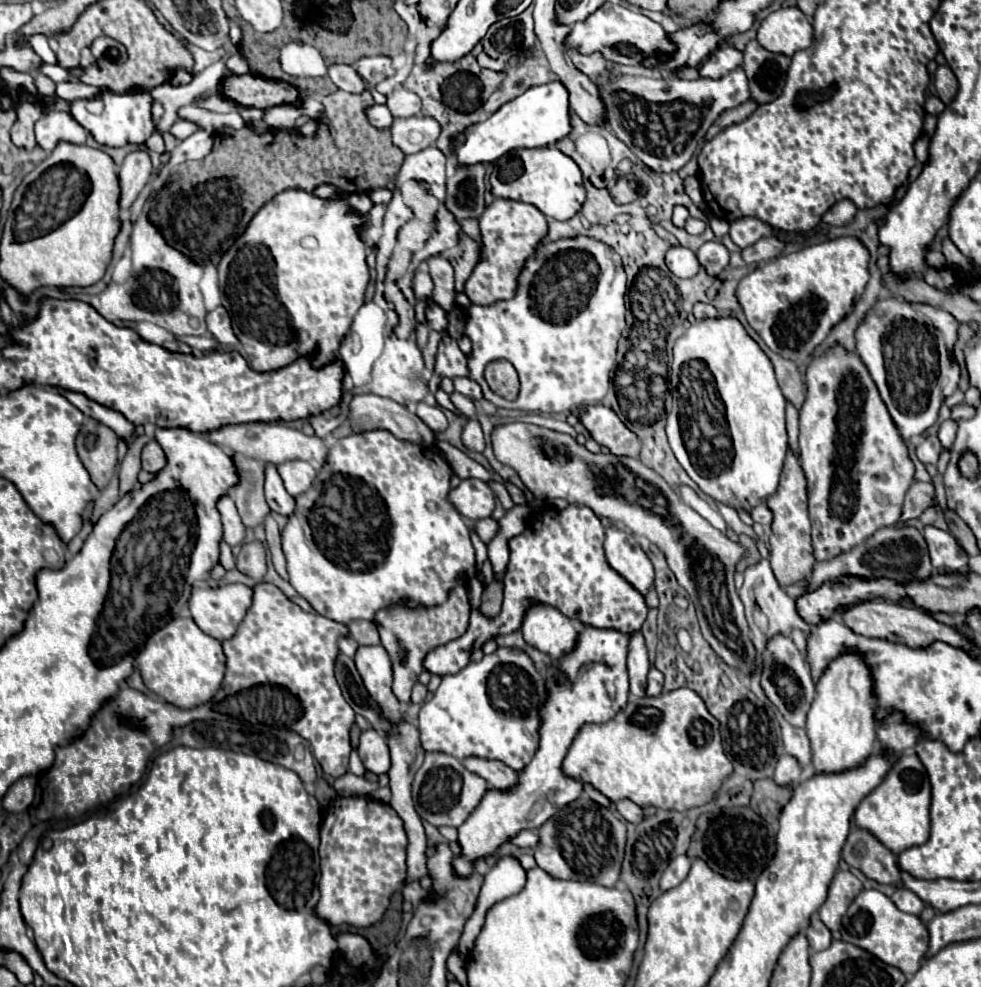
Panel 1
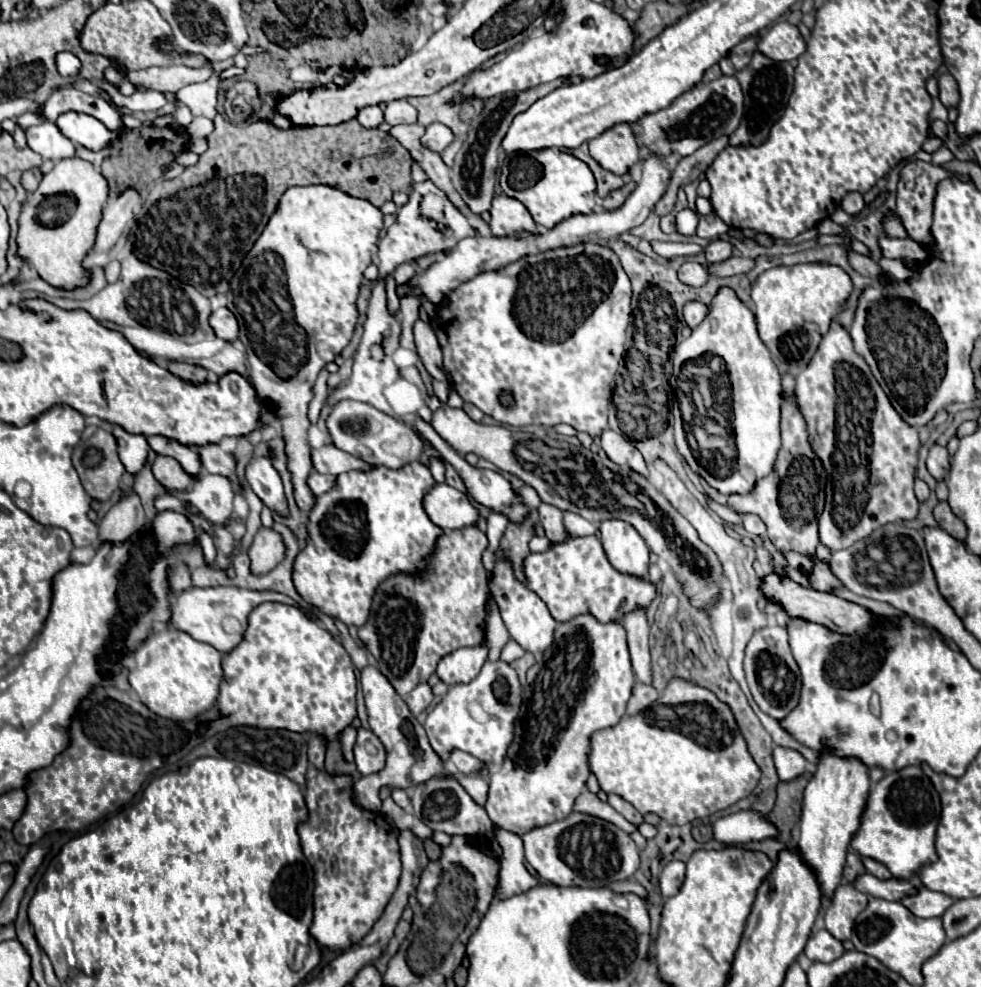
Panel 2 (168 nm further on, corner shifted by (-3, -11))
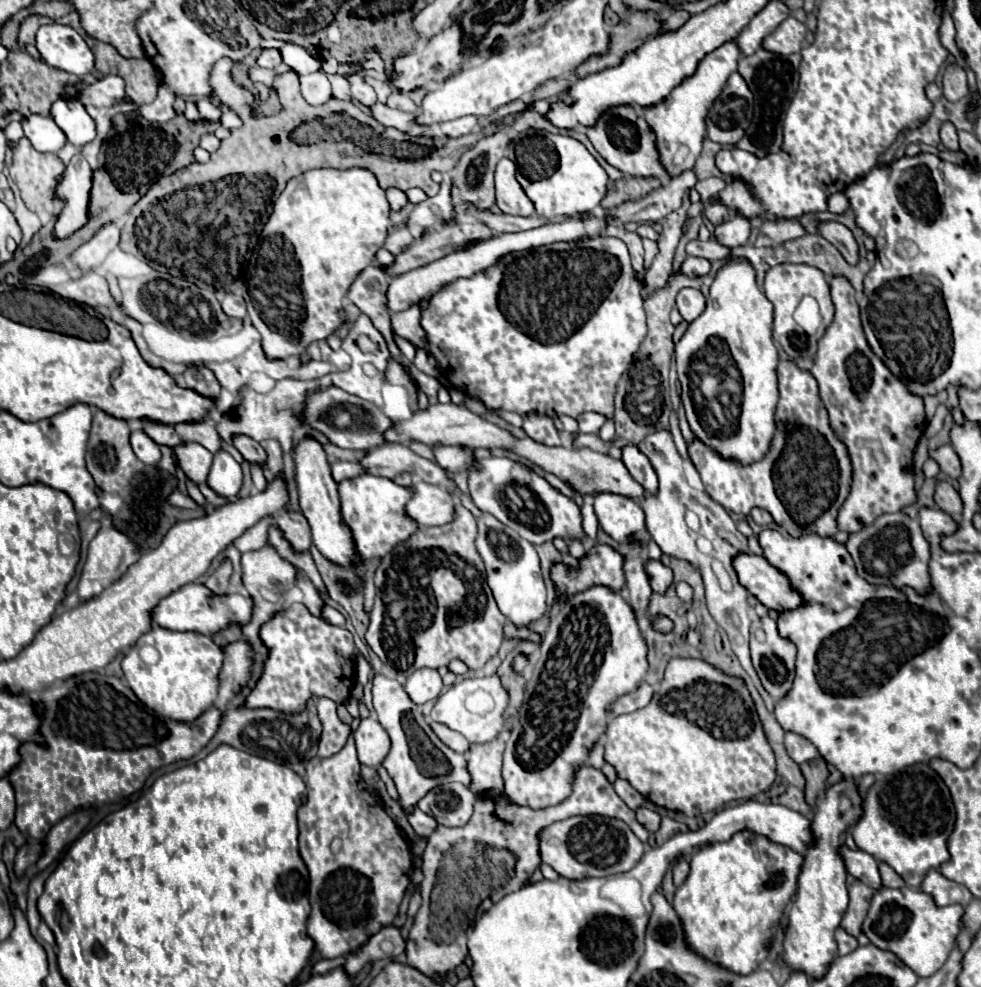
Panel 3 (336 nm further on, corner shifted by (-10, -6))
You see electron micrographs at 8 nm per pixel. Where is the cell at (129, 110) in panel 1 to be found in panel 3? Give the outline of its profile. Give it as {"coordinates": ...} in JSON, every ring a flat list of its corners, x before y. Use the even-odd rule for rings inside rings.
{"coordinates":[[56,100,50,108,50,116,66,134,68,142,78,148,88,144,96,136,94,120,80,100]]}

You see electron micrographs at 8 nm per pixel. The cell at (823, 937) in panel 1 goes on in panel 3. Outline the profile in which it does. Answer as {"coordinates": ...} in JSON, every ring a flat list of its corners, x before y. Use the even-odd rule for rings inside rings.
{"coordinates":[[842,928,836,930,836,942,838,942,838,954,848,954,858,948,858,942,854,936,846,934]]}

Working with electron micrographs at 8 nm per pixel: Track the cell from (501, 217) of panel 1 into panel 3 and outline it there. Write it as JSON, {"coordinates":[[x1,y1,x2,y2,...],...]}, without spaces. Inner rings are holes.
{"coordinates":[[502,158,496,166,496,204,504,214,532,216,534,204,516,180,516,166,512,160]]}

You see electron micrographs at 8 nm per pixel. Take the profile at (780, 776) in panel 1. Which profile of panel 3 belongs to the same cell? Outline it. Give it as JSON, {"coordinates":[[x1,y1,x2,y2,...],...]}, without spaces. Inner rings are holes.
{"coordinates":[[786,732,786,738,784,738,784,744,786,744,786,750,790,754,790,758,798,764,802,762,808,762,808,760,814,760,818,756,818,750,816,746,806,740,804,736,800,734,794,734,794,732]]}

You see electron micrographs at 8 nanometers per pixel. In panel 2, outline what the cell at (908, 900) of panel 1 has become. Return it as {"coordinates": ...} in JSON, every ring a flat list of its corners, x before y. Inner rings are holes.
{"coordinates":[[917,885,917,887,919,887,917,895,905,897,901,901,915,917,923,917,923,919,941,917,945,913,945,909,953,905,951,897,947,897,943,893,937,893,937,891,929,891,923,885]]}

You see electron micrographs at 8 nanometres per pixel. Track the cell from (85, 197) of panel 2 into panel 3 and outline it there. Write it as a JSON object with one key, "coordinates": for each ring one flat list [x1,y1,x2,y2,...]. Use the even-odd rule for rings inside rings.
{"coordinates":[[74,156,62,176,62,182,56,186,56,194,64,200,64,208,60,212,60,218,54,228,56,238,68,238,72,232,82,228,88,220,88,198,90,198,90,186,92,186,92,170,84,156]]}

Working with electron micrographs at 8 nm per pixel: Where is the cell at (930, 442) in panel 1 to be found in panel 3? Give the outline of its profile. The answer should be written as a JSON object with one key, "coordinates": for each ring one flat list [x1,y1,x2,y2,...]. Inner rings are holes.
{"coordinates":[[950,444,934,450,930,456,940,464,940,470,946,476,950,476,950,478,958,478,960,476,960,472,962,472,960,470,960,458,958,458,958,454,954,452,954,448]]}

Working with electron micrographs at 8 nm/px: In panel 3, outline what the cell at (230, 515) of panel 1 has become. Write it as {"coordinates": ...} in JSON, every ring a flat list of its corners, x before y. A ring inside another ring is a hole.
{"coordinates":[[226,450,214,454,214,464,208,474,208,484,224,498,234,498,238,494,242,486,242,468]]}

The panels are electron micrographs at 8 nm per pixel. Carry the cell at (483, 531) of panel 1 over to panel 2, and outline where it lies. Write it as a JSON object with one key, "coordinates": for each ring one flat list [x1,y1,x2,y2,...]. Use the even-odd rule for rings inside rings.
{"coordinates":[[465,527,447,531,439,537,431,565,421,579,409,575,389,577,377,589,373,597,369,621,359,629,359,639,367,645,377,661,379,671,389,679,395,691,405,697,419,683,425,683,439,663,439,659,459,647,473,647,485,639,485,603,489,599,487,575,481,563,481,555,487,549,487,537,477,527]]}

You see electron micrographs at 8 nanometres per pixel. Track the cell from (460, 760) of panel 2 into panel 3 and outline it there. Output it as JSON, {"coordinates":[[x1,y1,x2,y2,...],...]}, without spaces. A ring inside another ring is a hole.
{"coordinates":[[430,722,430,728,436,732,436,736,446,744,446,746,450,746,452,750,456,750,456,752,460,752,460,754,464,754,466,750,468,750,468,746,470,746,470,742,464,738,464,736,460,736,460,732,454,732,454,730,450,730,446,724,436,724,436,722]]}

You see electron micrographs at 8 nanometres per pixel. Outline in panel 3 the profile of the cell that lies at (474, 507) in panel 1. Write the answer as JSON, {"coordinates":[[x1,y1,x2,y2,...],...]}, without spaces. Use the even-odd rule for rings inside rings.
{"coordinates":[[414,482,406,512,420,526,442,526,456,518,452,496,434,484]]}

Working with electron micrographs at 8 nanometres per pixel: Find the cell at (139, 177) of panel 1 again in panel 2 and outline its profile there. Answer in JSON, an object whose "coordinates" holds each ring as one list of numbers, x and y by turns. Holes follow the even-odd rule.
{"coordinates":[[129,187,117,199,113,199,105,205,103,219,97,227,97,243,95,243,93,251,107,251,117,243,117,239,121,237,125,227,133,221,133,217,135,217,133,207,137,203,141,203,141,195,135,187]]}

